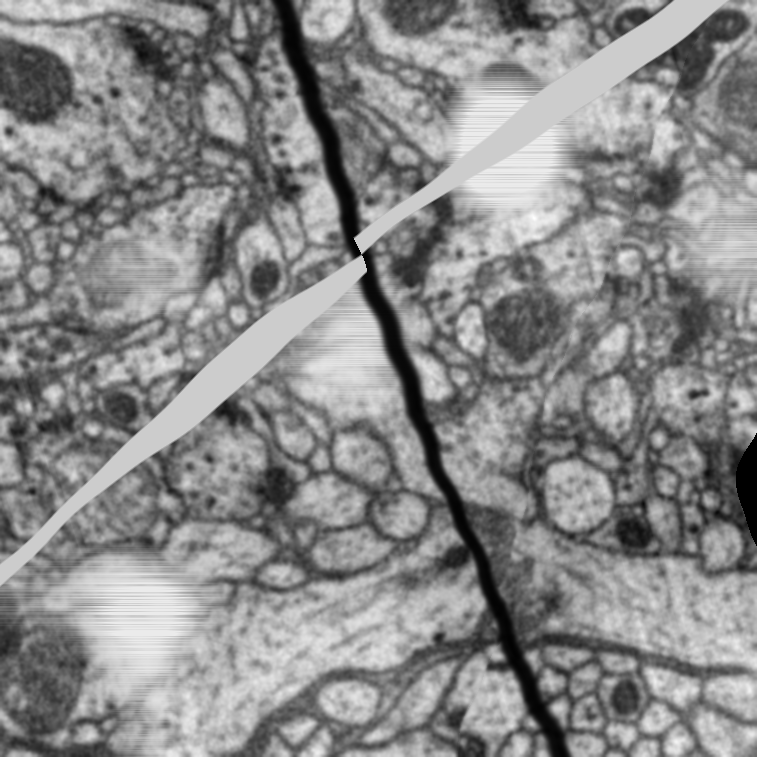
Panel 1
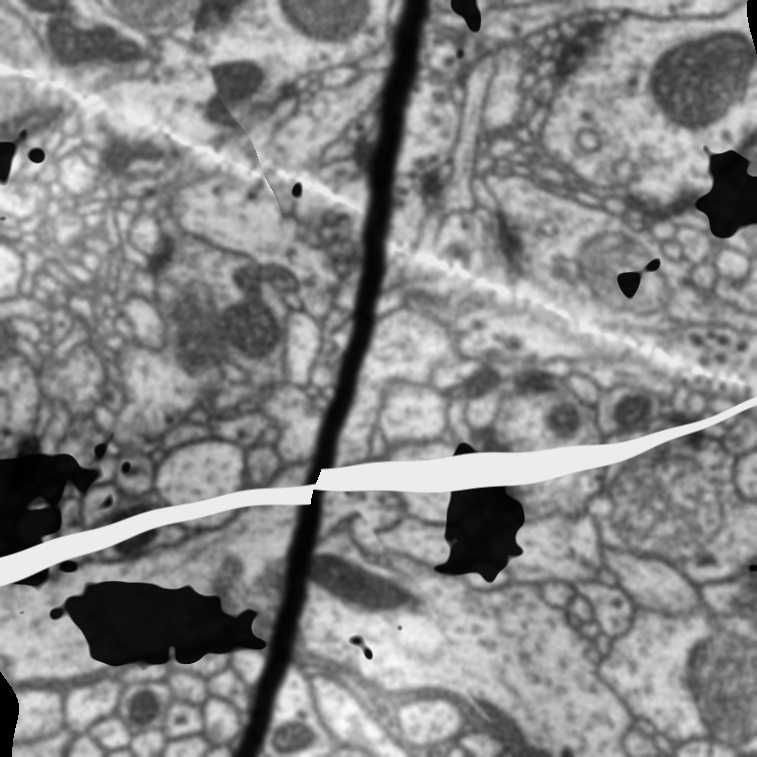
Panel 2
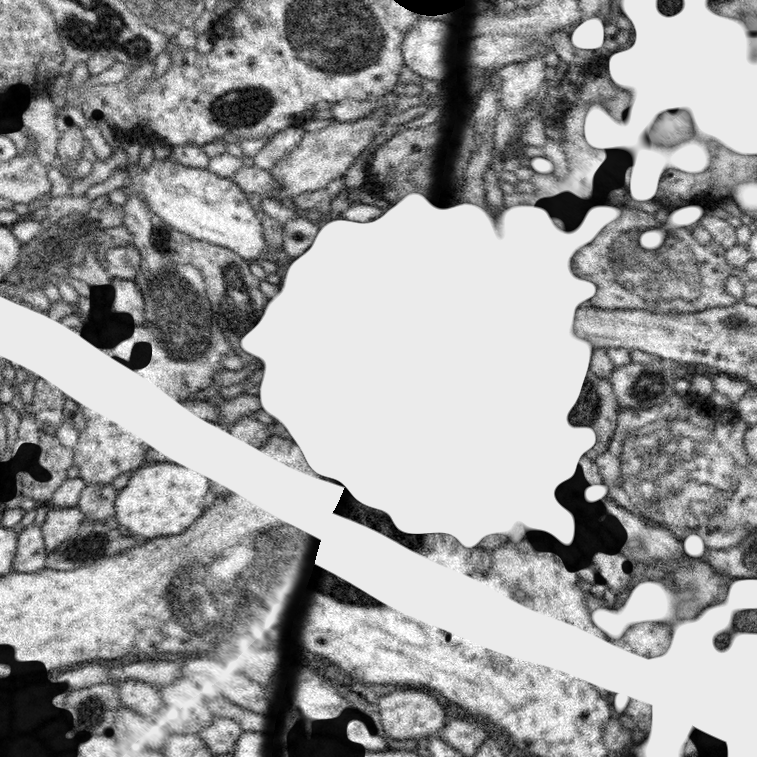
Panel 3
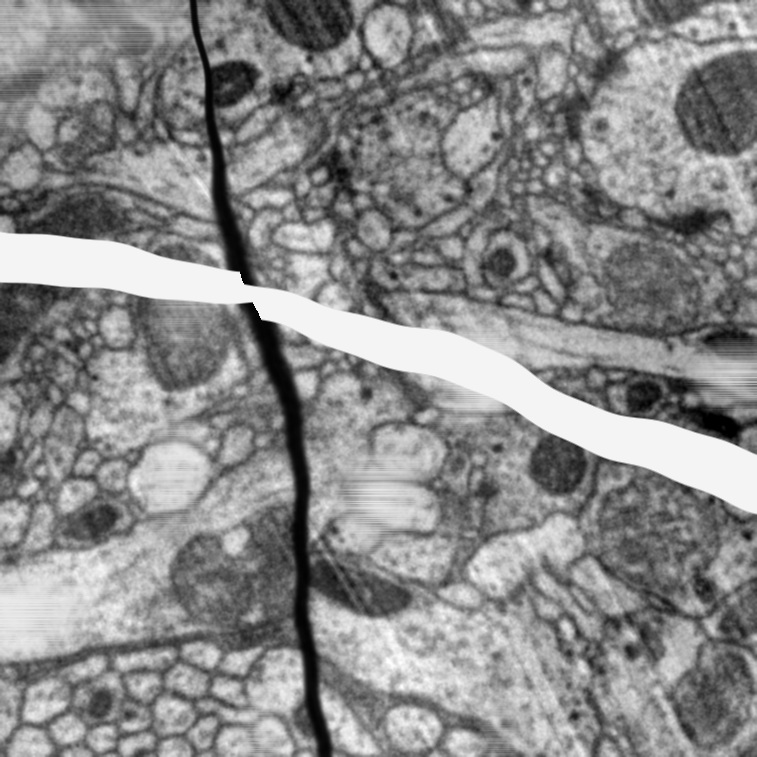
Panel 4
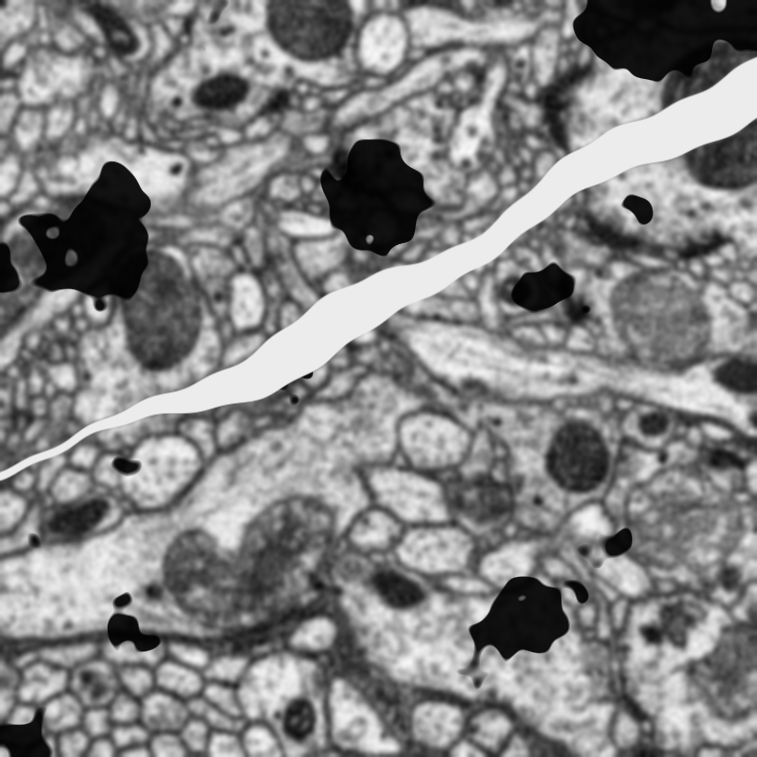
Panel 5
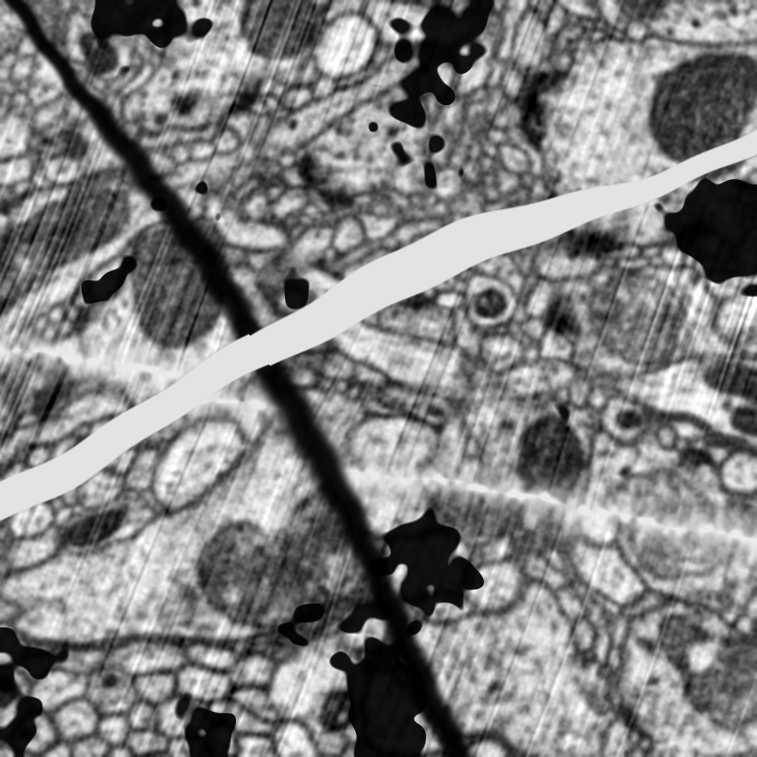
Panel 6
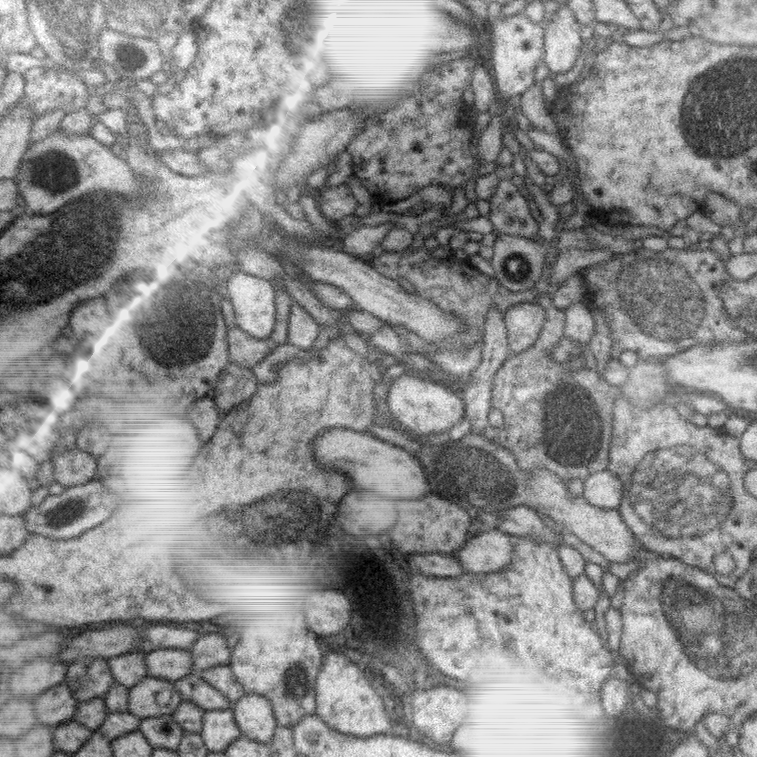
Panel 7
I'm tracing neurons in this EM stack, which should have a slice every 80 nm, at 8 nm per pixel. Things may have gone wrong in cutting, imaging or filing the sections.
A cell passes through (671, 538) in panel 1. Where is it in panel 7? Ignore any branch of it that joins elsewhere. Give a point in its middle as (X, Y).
(72, 467)

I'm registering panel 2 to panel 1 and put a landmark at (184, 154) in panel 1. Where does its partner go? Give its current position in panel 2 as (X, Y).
(544, 147)

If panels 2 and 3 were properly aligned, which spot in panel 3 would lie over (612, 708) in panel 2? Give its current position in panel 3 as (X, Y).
(598, 708)

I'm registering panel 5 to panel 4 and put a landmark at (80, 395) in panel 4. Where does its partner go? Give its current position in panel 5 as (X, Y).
(71, 380)

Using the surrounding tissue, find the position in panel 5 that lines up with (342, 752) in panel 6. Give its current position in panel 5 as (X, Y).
(302, 752)

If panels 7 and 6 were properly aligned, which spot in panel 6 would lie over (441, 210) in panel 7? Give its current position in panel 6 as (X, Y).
(393, 206)

